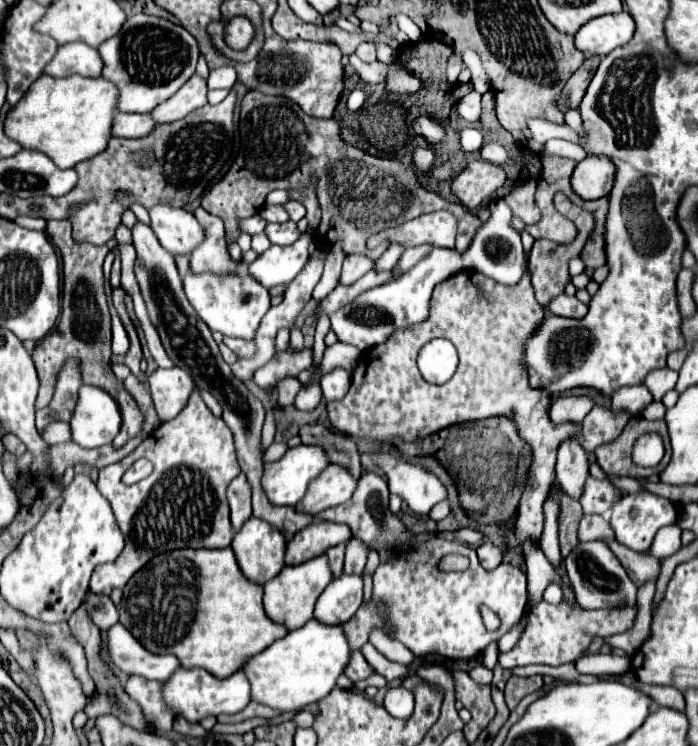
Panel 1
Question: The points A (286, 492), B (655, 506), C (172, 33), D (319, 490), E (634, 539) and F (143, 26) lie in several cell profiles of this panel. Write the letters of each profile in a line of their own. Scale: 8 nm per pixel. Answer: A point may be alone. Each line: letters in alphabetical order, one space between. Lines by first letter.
A
B E
C F
D

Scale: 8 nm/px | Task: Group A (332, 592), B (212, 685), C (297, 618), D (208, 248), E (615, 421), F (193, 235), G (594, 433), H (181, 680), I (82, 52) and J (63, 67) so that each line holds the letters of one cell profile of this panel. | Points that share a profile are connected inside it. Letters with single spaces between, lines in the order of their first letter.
A
B H
C
D
E G
F
I J

